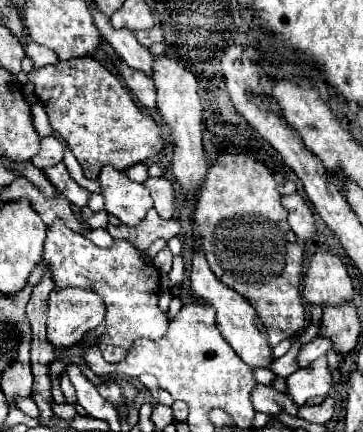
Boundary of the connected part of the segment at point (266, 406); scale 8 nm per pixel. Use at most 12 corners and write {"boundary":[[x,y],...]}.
{"boundary":[[257,384],[251,392],[255,412],[297,416],[287,394]]}

